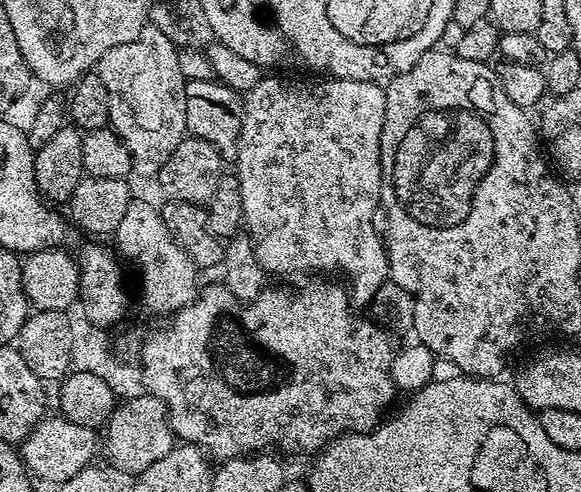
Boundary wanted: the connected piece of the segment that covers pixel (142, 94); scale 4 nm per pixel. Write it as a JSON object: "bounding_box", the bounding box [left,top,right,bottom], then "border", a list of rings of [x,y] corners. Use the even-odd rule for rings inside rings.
{"bounding_box":[97,25,188,176],"border":[[[148,25],[133,41],[109,49],[97,64],[97,74],[105,81],[105,93],[109,93],[109,126],[129,149],[136,176],[158,176],[169,157],[173,157],[173,149],[188,138],[185,121],[187,80],[183,78],[179,57],[173,41],[169,41],[161,29]]]}

